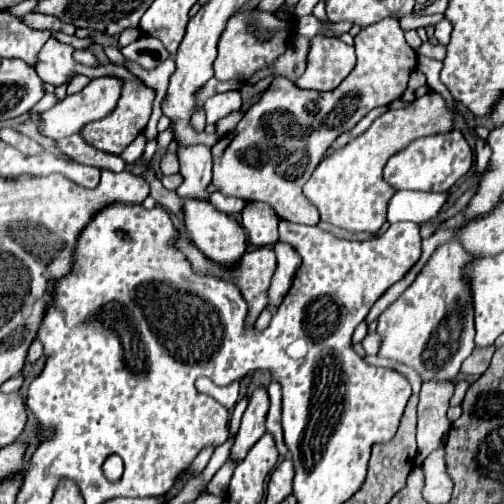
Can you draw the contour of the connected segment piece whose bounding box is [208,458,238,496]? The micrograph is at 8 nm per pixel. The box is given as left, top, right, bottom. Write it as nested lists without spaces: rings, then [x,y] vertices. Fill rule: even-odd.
[[[232,458],[226,460],[226,464],[214,474],[214,478],[208,482],[208,494],[216,494],[216,496],[226,496],[228,490],[228,482],[232,478],[232,470],[238,466],[238,462],[232,462]]]

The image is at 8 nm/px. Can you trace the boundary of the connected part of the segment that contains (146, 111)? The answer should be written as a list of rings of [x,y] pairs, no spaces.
[[[124,80],[124,92],[120,96],[120,102],[116,106],[116,110],[112,114],[108,114],[102,120],[96,120],[92,124],[86,124],[82,128],[82,136],[96,146],[98,150],[104,152],[112,152],[112,154],[120,154],[148,124],[150,114],[152,114],[152,102],[156,98],[156,92],[148,86],[144,86],[140,80]]]

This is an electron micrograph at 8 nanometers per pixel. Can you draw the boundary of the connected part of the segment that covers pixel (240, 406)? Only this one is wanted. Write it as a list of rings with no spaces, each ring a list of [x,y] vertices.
[[[244,396],[244,398],[236,404],[236,408],[234,408],[234,412],[232,412],[232,420],[229,422],[228,438],[231,438],[237,434],[240,427],[240,416],[242,416],[242,412],[244,412],[246,404],[248,404],[248,396]]]

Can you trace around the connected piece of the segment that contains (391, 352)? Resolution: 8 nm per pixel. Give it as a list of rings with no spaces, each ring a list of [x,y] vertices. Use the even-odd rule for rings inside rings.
[[[454,240],[450,244],[438,246],[438,250],[432,254],[428,264],[422,268],[422,272],[416,276],[412,286],[392,304],[380,318],[376,332],[380,334],[380,350],[378,356],[390,358],[402,364],[408,364],[414,368],[422,382],[426,380],[456,380],[462,362],[472,354],[474,350],[474,312],[472,312],[472,298],[470,290],[464,282],[464,264],[470,262],[472,256],[462,250],[462,246]]]

